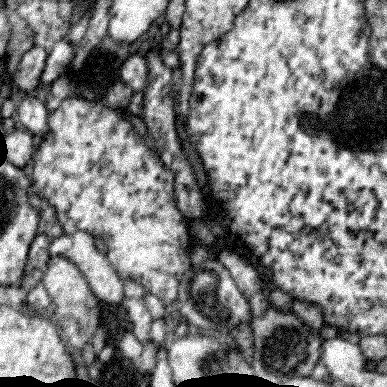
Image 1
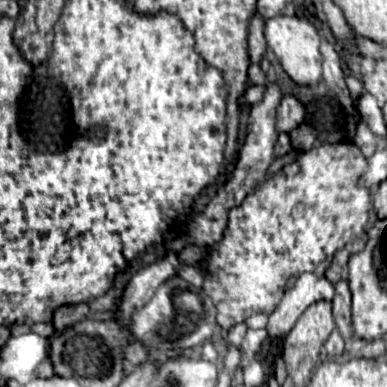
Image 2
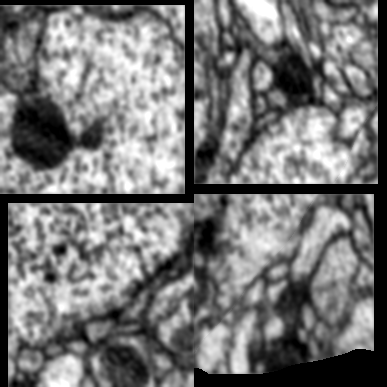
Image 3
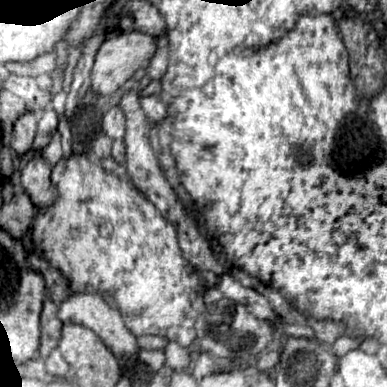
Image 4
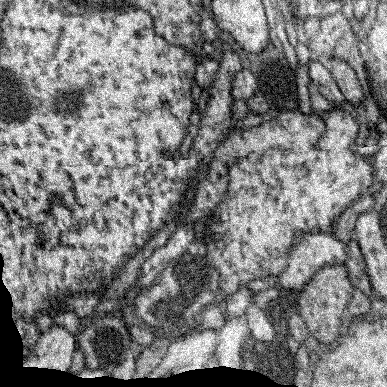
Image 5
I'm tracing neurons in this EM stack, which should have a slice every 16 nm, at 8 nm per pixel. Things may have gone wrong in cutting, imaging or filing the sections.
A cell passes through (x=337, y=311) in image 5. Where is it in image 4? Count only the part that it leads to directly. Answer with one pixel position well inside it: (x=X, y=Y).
(x=97, y=373)

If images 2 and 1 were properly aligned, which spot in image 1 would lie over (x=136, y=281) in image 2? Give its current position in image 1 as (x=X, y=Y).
(x=251, y=273)

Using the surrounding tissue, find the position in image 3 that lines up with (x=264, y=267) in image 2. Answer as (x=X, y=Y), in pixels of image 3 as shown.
(x=268, y=233)

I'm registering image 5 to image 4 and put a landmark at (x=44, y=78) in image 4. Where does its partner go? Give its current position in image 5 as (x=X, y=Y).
(x=311, y=22)

